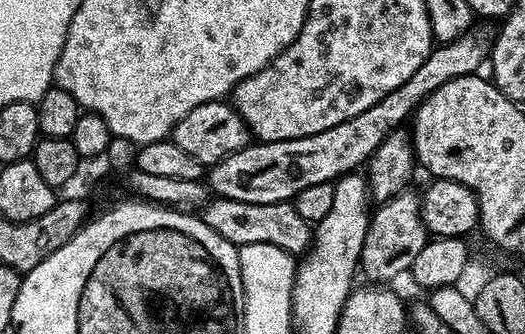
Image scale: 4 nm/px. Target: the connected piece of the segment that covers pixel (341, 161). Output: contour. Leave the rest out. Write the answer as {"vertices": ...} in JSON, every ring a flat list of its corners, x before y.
{"vertices":[[474,24,453,42,432,48,429,57,405,84,386,94,376,105,351,117,349,121,343,121,309,137,249,143,237,153,212,164,205,177,210,192,218,198,243,203,290,202,303,189,334,182,340,175,358,170,358,166,366,164,387,136,400,128,431,93,457,77,476,74,482,63,484,66,490,58,496,36,494,26,484,24]]}

